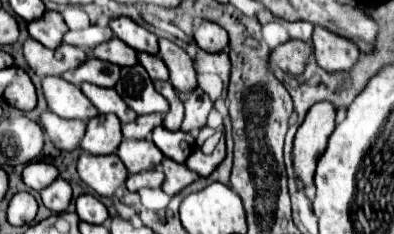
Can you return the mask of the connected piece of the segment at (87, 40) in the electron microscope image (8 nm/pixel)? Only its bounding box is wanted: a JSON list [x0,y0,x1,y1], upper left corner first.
[62,26,114,60]

